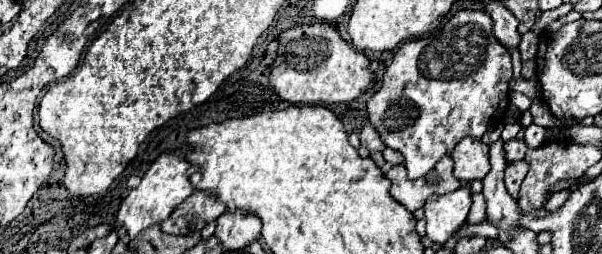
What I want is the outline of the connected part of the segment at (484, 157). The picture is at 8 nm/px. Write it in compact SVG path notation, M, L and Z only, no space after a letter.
M465 137L451 153L459 181L483 179L489 173L489 147L483 141Z

